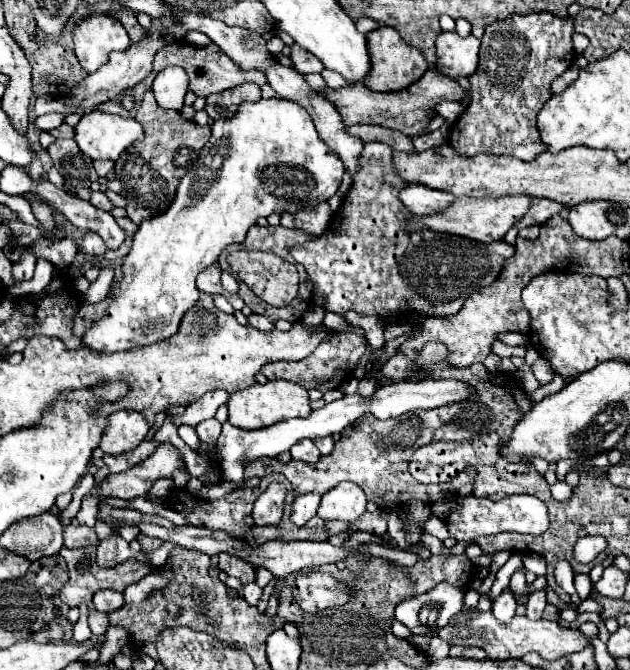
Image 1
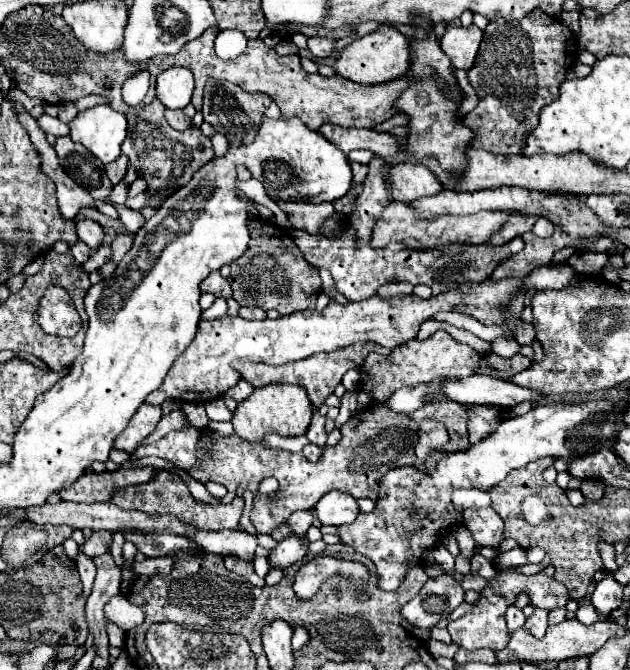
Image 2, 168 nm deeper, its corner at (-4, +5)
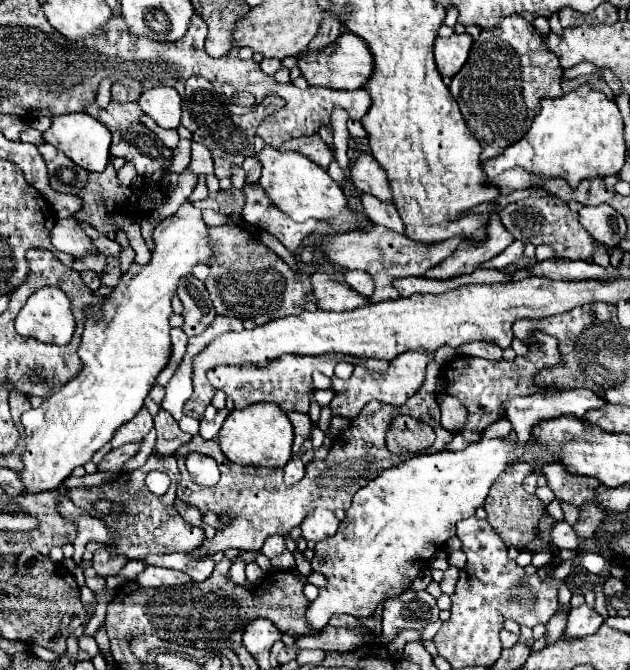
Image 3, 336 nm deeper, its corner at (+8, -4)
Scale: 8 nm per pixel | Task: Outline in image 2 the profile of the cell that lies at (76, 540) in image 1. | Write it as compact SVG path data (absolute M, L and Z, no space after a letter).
M96 531L86 543L82 545L82 553L88 557L98 557L110 551L112 545L112 531Z

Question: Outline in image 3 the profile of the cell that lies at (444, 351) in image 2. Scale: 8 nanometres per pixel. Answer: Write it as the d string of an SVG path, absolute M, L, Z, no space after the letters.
M420 348L420 352L404 352L396 356L396 360L390 362L390 368L386 372L370 372L364 366L356 364L354 372L348 380L342 378L332 378L332 386L336 390L336 396L330 402L332 414L344 416L344 418L354 418L358 412L364 408L366 402L370 400L380 400L392 406L402 406L406 402L406 396L412 396L420 390L420 386L426 380L426 366L434 360L434 352L428 352L426 348Z

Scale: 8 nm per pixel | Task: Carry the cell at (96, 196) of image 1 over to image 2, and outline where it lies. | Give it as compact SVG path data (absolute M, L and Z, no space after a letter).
M120 181L118 185L114 185L114 189L112 189L112 199L110 199L110 201L124 205L124 203L126 203L126 197L128 197L128 183L126 183L126 181Z

